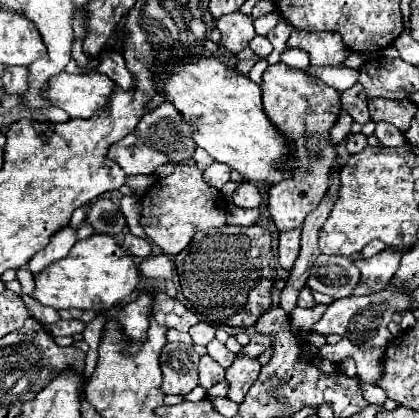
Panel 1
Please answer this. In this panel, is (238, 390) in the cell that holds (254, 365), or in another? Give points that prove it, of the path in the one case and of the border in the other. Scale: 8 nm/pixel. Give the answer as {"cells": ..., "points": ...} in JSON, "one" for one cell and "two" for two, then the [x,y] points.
{"cells":"one","points":[[237,369]]}

